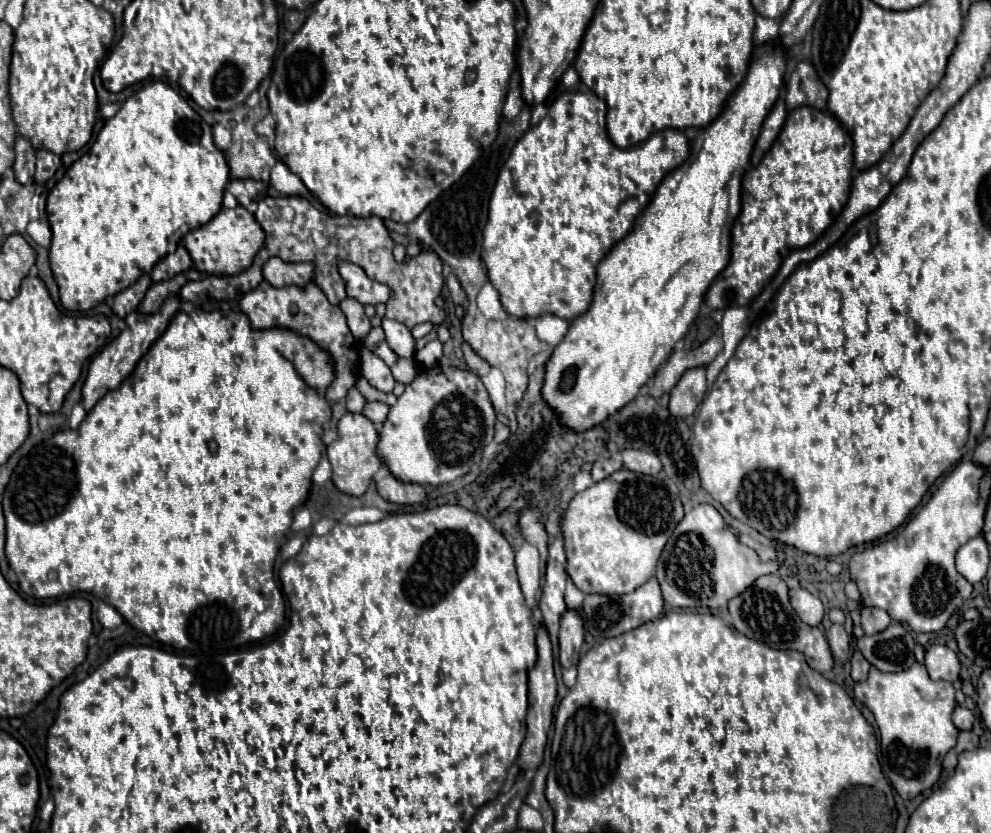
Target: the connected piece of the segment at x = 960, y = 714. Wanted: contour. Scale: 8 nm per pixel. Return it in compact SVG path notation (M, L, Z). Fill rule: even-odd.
M957 706L952 715L953 724L959 728L959 731L968 731L972 729L974 723L974 715L971 710Z

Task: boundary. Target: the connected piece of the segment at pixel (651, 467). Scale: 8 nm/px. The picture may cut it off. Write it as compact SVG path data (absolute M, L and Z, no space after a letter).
M629 450L629 452L621 452L621 456L623 456L623 466L631 472L657 476L661 470L661 460L657 456L653 456L651 452Z

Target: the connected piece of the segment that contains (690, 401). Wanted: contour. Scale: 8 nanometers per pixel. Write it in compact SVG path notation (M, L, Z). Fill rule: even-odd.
M705 366L685 370L681 380L671 390L669 400L669 412L675 418L687 418L695 412L695 408L701 404L705 390L707 390L707 378L705 378Z

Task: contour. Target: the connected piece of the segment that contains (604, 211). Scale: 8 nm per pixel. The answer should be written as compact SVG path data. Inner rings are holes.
M565 92L561 94L547 110L547 116L537 122L535 126L531 126L523 138L517 142L517 146L513 148L511 156L507 158L507 162L503 164L499 176L497 176L497 182L495 182L495 188L493 188L493 194L491 194L491 202L489 202L489 222L483 230L483 250L481 250L481 258L487 266L487 276L491 280L491 284L499 290L499 296L501 296L501 304L503 308L511 314L511 316L517 316L517 318L537 318L541 314L555 314L555 316L561 316L565 320L573 320L577 318L579 314L583 314L589 304L591 304L591 298L593 298L593 284L597 280L595 276L595 268L597 264L603 260L603 256L611 250L613 244L617 244L619 240L623 240L629 230L633 228L633 222L635 218L645 210L645 206L649 204L653 192L657 190L657 186L661 184L661 180L677 166L681 166L689 156L689 140L687 136L681 132L681 130L673 130L673 128L667 128L667 130L661 130L661 132L655 132L651 134L645 144L639 144L631 150L621 150L617 148L609 136L607 136L607 130L605 130L605 102L595 94L595 92Z

